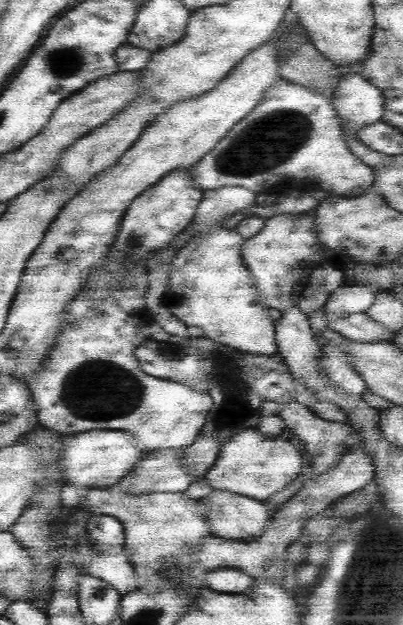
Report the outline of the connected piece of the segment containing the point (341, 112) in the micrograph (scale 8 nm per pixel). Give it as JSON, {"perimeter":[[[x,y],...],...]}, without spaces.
{"perimeter":[[[360,73],[340,77],[340,83],[332,97],[332,105],[346,141],[356,139],[358,131],[366,125],[382,123],[386,113],[382,91],[368,83]]]}

